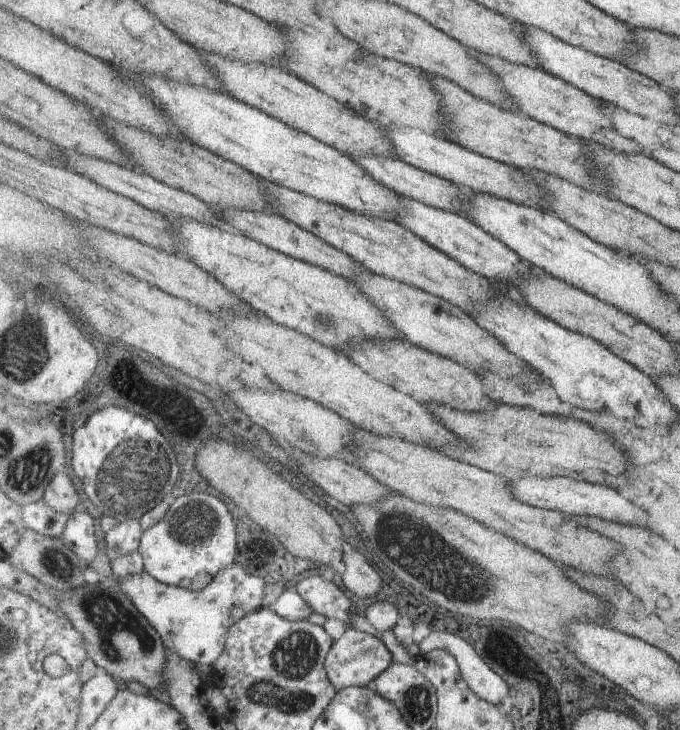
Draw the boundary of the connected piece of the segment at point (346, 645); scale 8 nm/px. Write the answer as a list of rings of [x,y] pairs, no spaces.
[[[349,627],[339,640],[334,641],[334,646],[331,647],[330,654],[326,660],[326,669],[335,688],[342,691],[345,690],[345,688],[353,686],[372,686],[374,680],[381,675],[382,672],[385,672],[387,668],[391,666],[392,662],[389,648],[383,644],[381,638],[373,633],[372,630],[364,628],[362,631],[359,631]]]

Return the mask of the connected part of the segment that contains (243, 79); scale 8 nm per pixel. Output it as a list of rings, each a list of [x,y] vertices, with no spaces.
[[[199,50],[199,52],[211,64],[211,68],[215,68],[215,72],[223,80],[225,88],[237,100],[255,105],[255,108],[275,116],[279,120],[286,121],[293,128],[321,140],[347,155],[354,156],[354,158],[364,156],[398,158],[395,144],[391,142],[391,138],[385,132],[386,128],[381,123],[367,120],[367,117],[349,108],[349,105],[338,102],[336,98],[331,98],[317,90],[315,86],[301,80],[293,73],[287,73],[283,69],[266,64],[229,60],[225,56],[209,54],[205,50]]]

